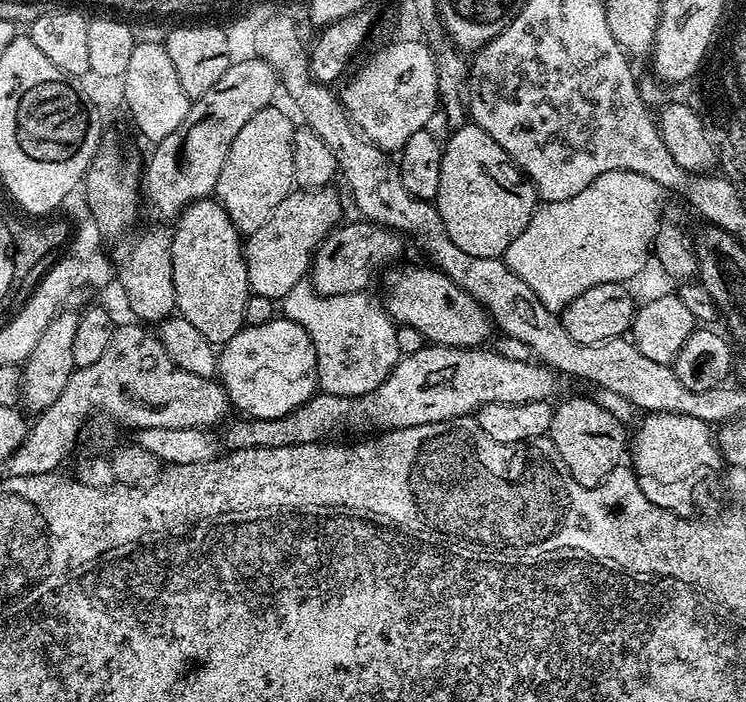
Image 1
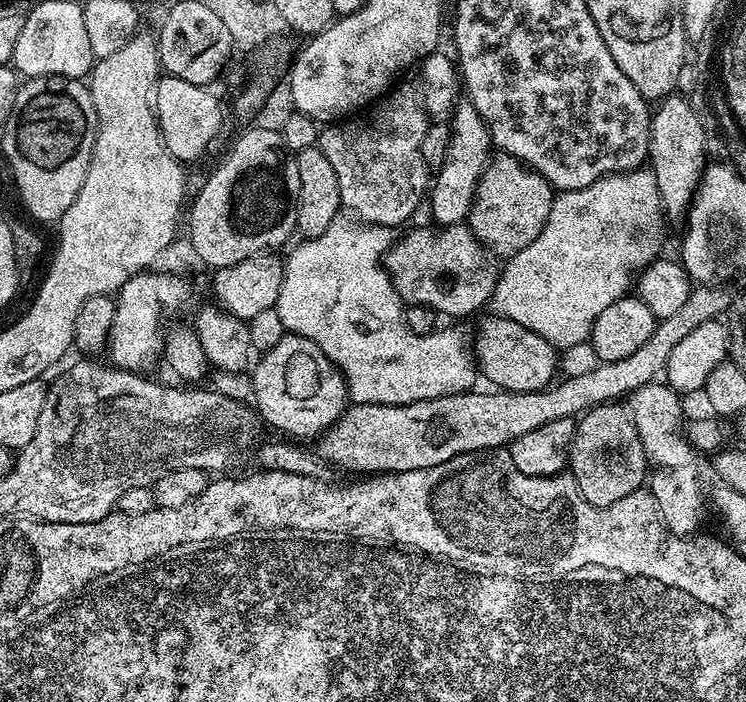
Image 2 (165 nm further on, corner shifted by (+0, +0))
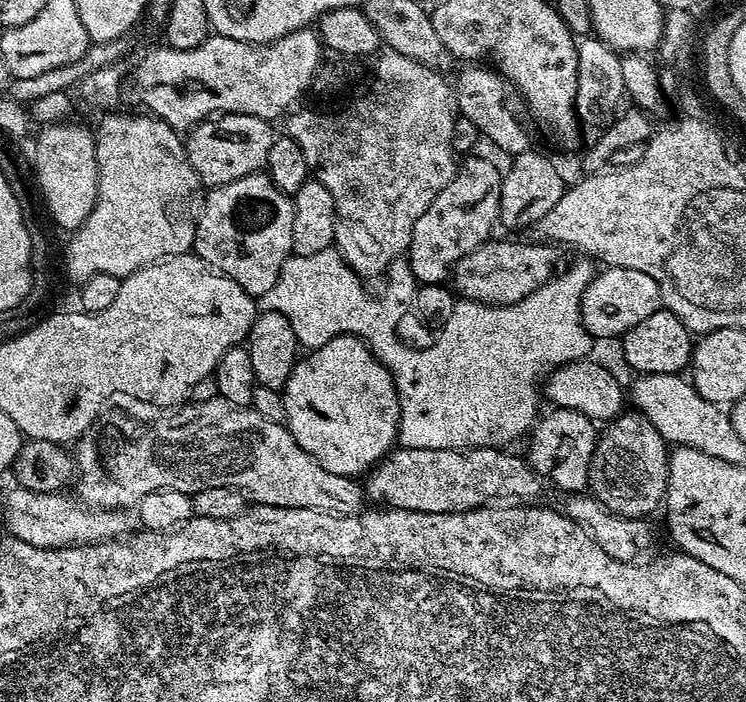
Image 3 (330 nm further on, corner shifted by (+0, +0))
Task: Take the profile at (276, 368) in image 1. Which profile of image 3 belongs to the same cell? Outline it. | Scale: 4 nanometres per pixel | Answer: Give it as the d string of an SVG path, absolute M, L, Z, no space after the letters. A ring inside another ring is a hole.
M336 336L333 340L326 341L320 348L311 349L307 354L301 355L296 360L291 374L289 374L289 378L284 384L282 395L285 402L283 423L290 430L294 442L298 442L298 446L302 446L302 450L306 450L306 454L313 456L319 464L326 466L326 470L330 470L330 474L353 478L363 477L370 468L376 466L377 462L388 456L397 443L400 430L400 399L396 393L394 378L390 374L390 370L380 363L378 357L368 349L367 344L359 336Z

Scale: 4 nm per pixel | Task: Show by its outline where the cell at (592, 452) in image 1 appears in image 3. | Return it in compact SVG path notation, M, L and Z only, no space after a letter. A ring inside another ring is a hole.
M628 410L607 425L608 428L596 437L596 449L590 462L588 482L591 495L605 504L614 514L633 518L651 517L651 512L663 505L664 494L668 491L669 445L662 434L647 418L636 410Z

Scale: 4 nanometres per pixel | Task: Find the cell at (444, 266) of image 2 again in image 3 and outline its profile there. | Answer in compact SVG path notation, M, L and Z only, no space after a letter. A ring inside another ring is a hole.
M489 238L474 250L470 250L470 254L463 256L452 269L451 283L463 299L493 306L516 303L538 290L555 276L561 267L561 249L551 243L515 244L512 240L496 239Z

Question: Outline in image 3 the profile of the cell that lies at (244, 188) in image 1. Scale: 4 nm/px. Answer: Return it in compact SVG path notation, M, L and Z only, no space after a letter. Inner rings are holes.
M261 170L254 174L246 174L246 178L238 178L234 182L211 189L203 197L196 217L194 252L201 260L208 263L209 268L215 268L223 276L229 276L231 280L238 282L238 286L242 286L246 294L250 294L253 298L263 298L266 290L270 290L270 286L278 282L282 266L292 255L293 234L292 197L278 190L278 186L274 186L267 171Z

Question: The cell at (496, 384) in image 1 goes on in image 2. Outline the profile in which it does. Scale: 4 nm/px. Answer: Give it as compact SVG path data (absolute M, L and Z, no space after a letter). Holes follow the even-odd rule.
M653 382L632 390L626 407L632 414L638 438L642 438L644 456L650 465L650 491L660 511L660 519L675 536L687 537L695 533L692 531L704 516L704 492L700 489L698 453L682 431L686 415L680 409L680 400L667 383Z

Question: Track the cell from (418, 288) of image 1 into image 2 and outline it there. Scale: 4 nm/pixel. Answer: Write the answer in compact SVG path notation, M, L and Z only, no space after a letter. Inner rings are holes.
M491 314L480 324L480 333L474 340L474 359L481 377L489 380L489 385L505 392L536 392L547 389L558 376L558 349L534 330L519 325L518 322L499 314Z

